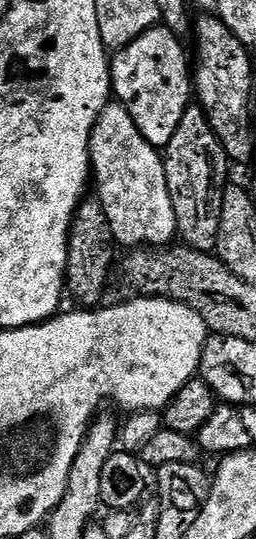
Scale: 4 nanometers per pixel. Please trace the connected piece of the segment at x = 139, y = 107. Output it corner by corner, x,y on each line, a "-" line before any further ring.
157,26
146,30
130,46
119,49
111,57
112,90
115,99
134,118
134,126
142,130
142,138
150,146
167,148
182,114
194,100
194,76
190,71
190,56
184,53
181,37
169,28

